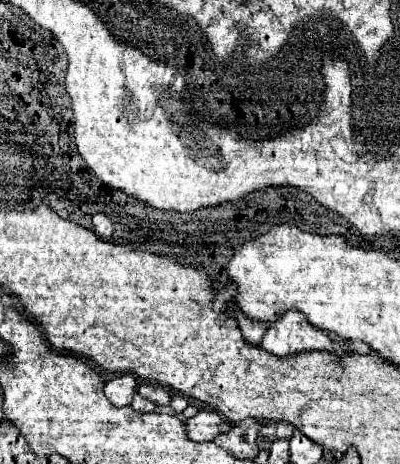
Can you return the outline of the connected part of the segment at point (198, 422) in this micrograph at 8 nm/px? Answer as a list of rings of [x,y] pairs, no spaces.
[[[199,411],[195,417],[185,419],[185,425],[187,437],[197,443],[213,441],[221,435],[221,415],[217,411]]]

